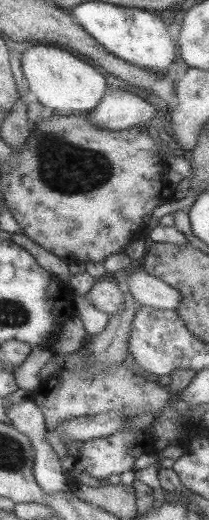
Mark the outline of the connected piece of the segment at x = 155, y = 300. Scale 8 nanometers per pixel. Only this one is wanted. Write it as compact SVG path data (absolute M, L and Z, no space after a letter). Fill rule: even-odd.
M136 268L135 272L127 276L124 283L132 296L146 306L175 311L180 306L180 291L160 278L148 274L144 268Z

